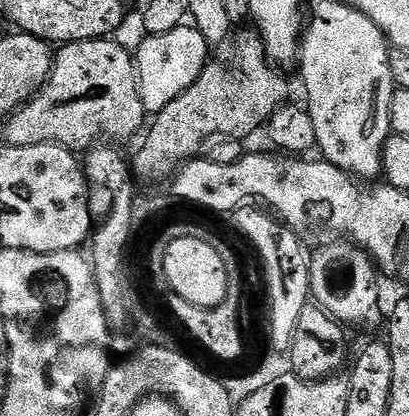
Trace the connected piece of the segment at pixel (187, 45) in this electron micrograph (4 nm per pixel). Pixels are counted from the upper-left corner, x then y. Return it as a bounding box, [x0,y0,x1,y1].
[136,26,212,114]

